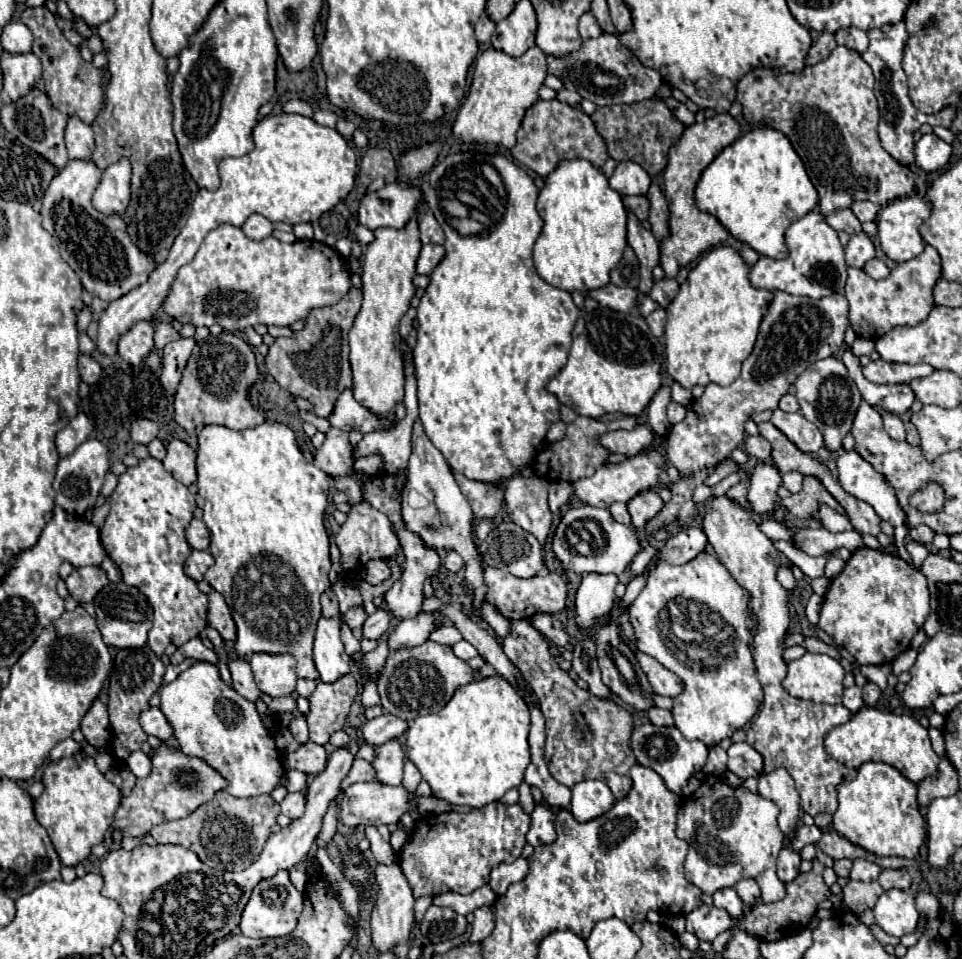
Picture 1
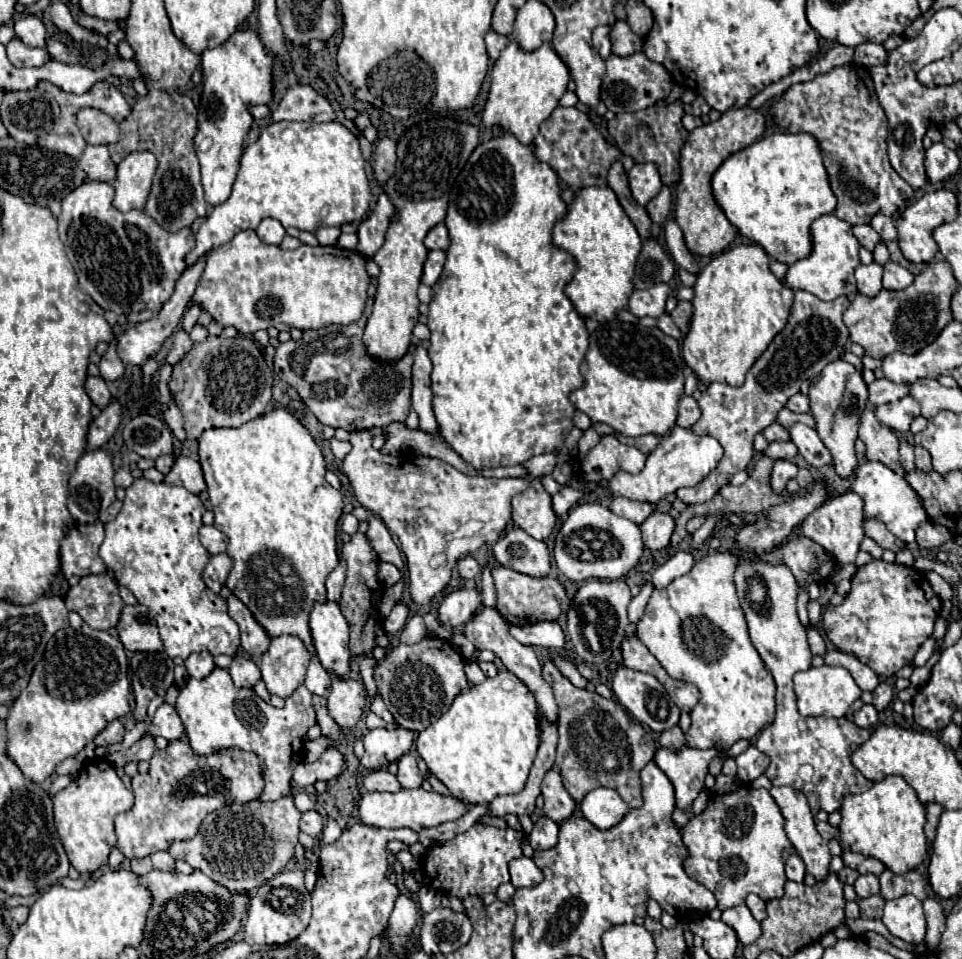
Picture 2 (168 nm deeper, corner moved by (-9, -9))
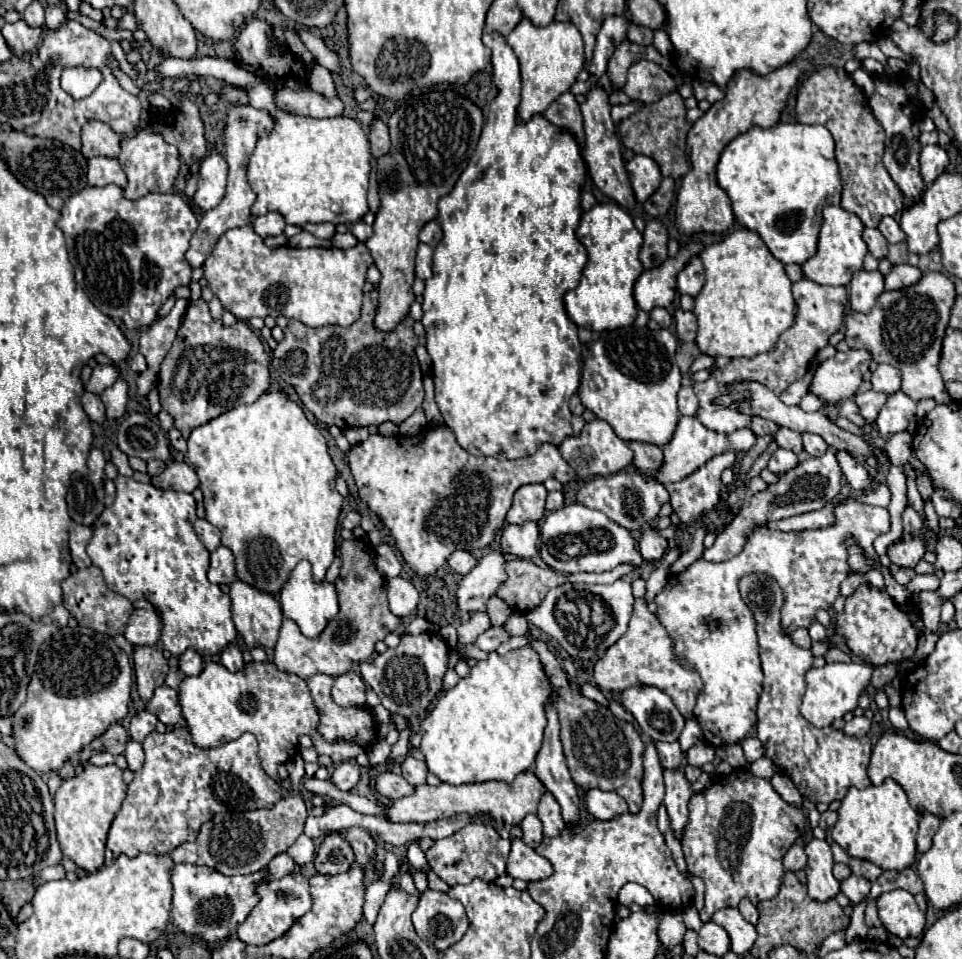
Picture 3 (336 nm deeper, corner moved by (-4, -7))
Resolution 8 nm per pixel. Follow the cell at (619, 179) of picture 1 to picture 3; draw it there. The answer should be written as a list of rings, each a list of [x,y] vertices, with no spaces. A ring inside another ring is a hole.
[[[642,154],[634,156],[626,164],[626,172],[630,176],[630,184],[632,184],[632,190],[638,202],[646,202],[662,182],[662,174],[656,162]]]

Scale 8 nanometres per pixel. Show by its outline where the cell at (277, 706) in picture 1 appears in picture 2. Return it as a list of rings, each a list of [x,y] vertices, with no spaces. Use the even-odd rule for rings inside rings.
[[[215,668],[207,678],[189,678],[179,690],[175,710],[183,720],[185,734],[197,756],[211,756],[213,752],[223,752],[229,748],[253,752],[263,760],[263,792],[261,802],[279,800],[291,790],[291,776],[303,758],[303,734],[317,722],[311,704],[311,692],[299,686],[287,700],[283,708],[265,704],[253,690],[237,688],[227,670]]]

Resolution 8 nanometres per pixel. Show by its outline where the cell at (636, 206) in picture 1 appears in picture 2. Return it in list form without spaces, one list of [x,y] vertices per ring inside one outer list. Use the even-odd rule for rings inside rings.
[[[663,186],[663,190],[645,208],[647,208],[647,212],[649,212],[649,216],[655,224],[663,224],[667,220],[669,212],[671,212],[671,192],[669,192],[669,188]]]

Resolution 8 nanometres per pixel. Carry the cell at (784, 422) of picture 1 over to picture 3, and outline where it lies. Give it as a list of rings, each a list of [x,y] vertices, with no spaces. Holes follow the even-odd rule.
[[[806,432],[806,434],[802,434],[802,438],[804,438],[804,450],[806,450],[810,456],[822,456],[822,454],[828,450],[828,444],[826,444],[824,438],[818,436],[818,434]]]

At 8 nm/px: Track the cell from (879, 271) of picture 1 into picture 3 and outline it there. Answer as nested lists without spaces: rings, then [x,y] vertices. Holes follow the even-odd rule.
[[[898,264],[892,268],[892,272],[886,276],[886,290],[902,290],[908,286],[914,286],[924,272],[910,264]]]

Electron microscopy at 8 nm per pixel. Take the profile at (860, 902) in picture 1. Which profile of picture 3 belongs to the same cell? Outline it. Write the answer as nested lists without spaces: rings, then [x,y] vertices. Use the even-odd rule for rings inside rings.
[[[868,900],[868,902],[866,902],[866,926],[868,926],[868,928],[870,928],[870,926],[880,928],[880,926],[882,926],[882,922],[880,922],[880,918],[878,918],[878,910],[876,910],[876,900]]]

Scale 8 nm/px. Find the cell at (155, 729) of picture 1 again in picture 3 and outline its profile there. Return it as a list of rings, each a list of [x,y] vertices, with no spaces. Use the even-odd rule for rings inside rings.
[[[162,684],[154,690],[154,696],[150,698],[150,702],[146,704],[146,708],[156,714],[156,718],[160,722],[164,722],[166,726],[176,726],[182,720],[182,710],[180,710],[180,702],[178,702],[178,690]]]

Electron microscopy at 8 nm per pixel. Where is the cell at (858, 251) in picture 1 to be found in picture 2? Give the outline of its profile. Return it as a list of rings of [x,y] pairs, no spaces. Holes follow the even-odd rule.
[[[879,262],[871,264],[859,264],[855,268],[855,280],[857,280],[857,290],[867,296],[875,296],[883,286],[881,286],[881,276],[883,276],[883,266]]]

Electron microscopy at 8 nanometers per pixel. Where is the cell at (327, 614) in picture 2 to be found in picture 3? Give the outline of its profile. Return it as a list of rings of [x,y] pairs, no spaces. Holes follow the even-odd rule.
[[[302,560],[296,564],[296,568],[292,570],[290,578],[286,580],[282,592],[280,592],[280,604],[282,604],[282,612],[286,618],[294,620],[302,634],[308,638],[318,638],[320,632],[328,626],[330,620],[336,618],[338,614],[338,600],[336,600],[336,588],[330,582],[314,582],[312,578],[312,566],[310,562]]]

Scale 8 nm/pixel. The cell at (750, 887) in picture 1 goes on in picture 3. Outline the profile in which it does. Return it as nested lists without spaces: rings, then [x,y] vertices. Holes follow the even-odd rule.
[[[744,898],[744,900],[740,902],[738,910],[740,910],[740,914],[742,914],[750,924],[756,924],[756,922],[758,922],[758,910],[756,910],[756,906],[754,906],[748,898]]]

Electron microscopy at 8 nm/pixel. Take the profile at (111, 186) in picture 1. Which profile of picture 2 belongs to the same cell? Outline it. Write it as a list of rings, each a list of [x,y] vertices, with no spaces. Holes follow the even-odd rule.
[[[133,152],[117,166],[117,178],[111,182],[115,188],[113,206],[119,212],[143,210],[151,188],[151,176],[157,160],[151,152]]]

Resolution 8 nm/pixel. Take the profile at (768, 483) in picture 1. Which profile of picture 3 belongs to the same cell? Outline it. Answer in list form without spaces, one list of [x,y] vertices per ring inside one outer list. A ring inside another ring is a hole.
[[[778,448],[778,450],[772,454],[770,462],[768,462],[768,470],[774,472],[776,476],[780,476],[780,474],[784,474],[786,470],[794,468],[796,464],[798,464],[798,458],[796,458],[796,454],[794,454],[792,450]]]

